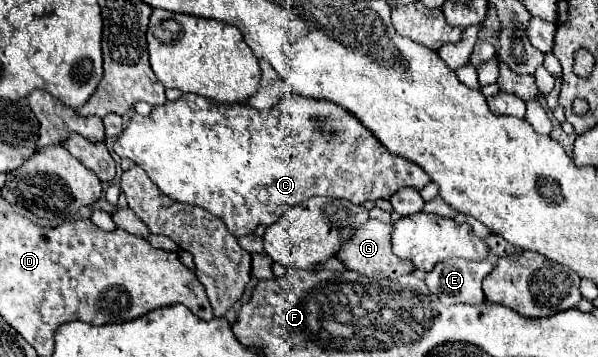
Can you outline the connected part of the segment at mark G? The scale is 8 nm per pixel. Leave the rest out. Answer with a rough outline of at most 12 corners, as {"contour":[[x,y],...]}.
{"contour":[[391,224],[355,228],[335,258],[347,270],[397,280],[415,266],[389,244]]}

